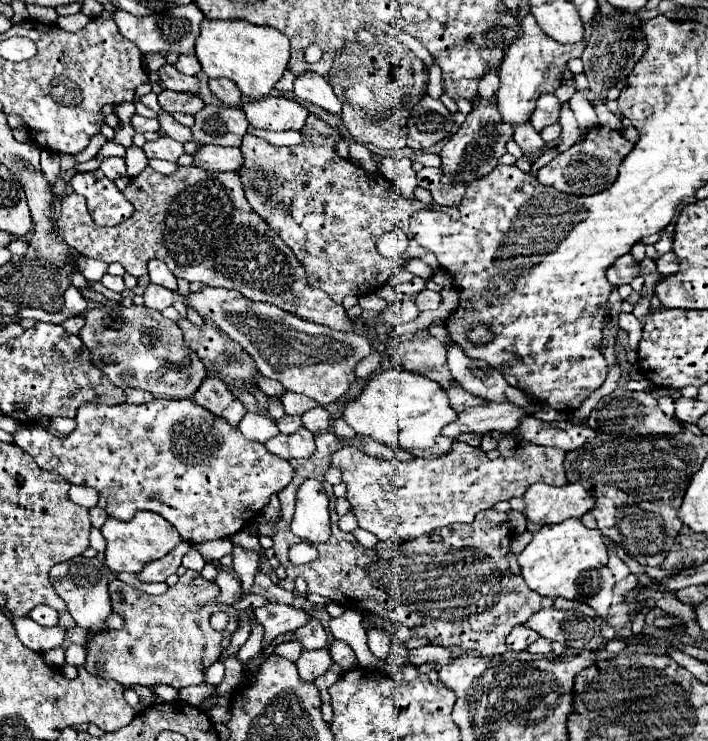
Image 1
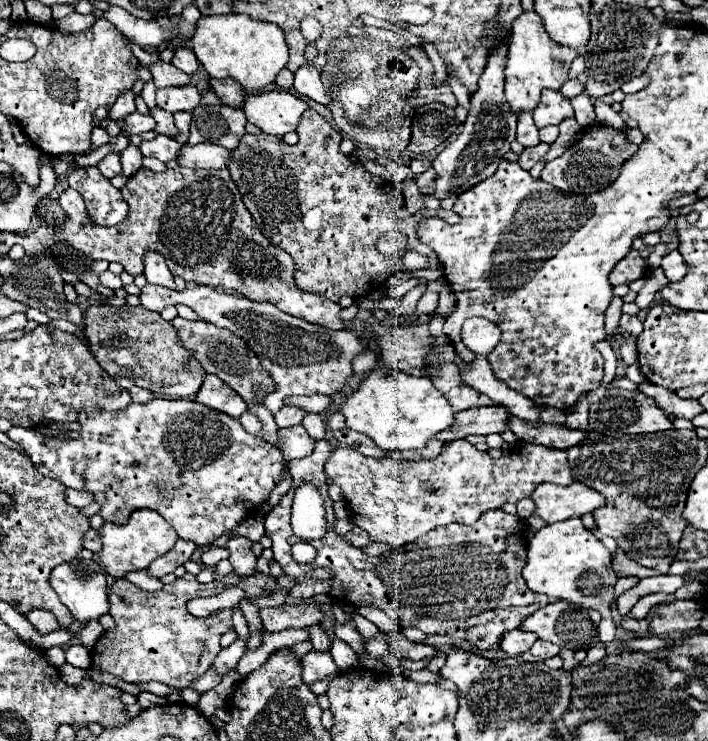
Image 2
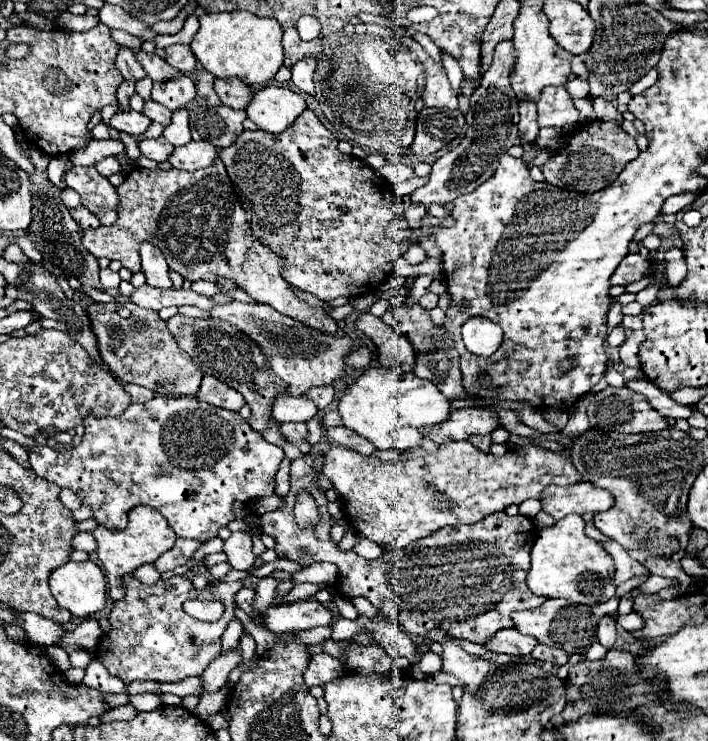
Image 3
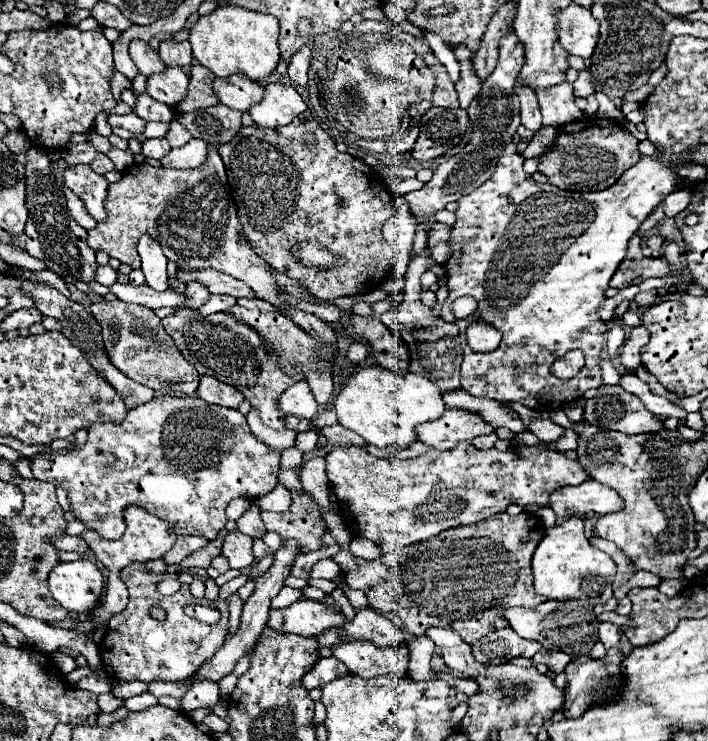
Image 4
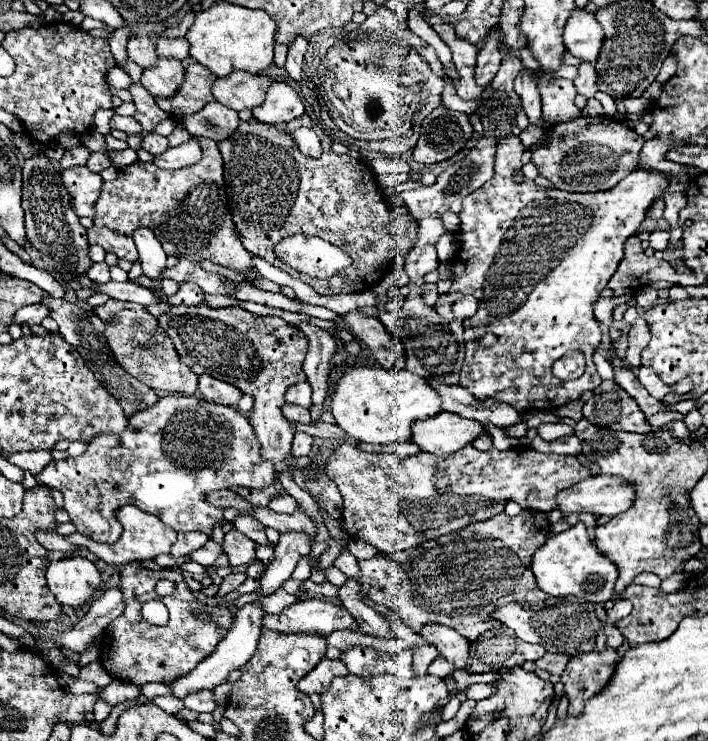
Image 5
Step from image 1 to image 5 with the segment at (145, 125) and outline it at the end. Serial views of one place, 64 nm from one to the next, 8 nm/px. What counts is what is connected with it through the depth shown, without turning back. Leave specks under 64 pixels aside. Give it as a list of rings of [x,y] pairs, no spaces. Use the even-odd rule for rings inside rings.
[[[114,114],[114,118],[110,120],[110,126],[112,128],[118,128],[118,130],[124,130],[124,132],[128,132],[128,134],[140,134],[142,132],[142,126],[140,126],[140,122],[134,118],[134,116],[118,116],[118,114]]]

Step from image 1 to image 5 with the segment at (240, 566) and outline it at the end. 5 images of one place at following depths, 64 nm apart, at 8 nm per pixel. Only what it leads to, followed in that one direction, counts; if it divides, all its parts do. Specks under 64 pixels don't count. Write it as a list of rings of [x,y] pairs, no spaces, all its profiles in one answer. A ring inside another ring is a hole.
[[[230,530],[224,536],[222,542],[224,552],[228,554],[230,566],[248,566],[254,560],[254,550],[256,550],[256,542],[250,540],[248,536],[244,536],[238,530]]]

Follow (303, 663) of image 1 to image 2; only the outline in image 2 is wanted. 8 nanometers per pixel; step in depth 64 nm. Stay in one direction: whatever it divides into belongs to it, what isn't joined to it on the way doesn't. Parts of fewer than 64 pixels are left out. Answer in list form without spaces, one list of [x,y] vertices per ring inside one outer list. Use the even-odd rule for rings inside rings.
[[[308,652],[304,658],[302,658],[302,680],[306,684],[312,684],[316,680],[322,680],[330,674],[336,674],[340,672],[338,666],[334,664],[330,652]]]

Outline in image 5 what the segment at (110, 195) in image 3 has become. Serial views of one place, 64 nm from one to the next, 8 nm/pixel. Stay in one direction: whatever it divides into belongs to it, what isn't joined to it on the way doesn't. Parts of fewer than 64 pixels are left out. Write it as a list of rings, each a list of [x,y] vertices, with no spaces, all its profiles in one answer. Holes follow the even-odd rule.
[[[72,166],[62,172],[64,186],[74,196],[74,212],[78,216],[96,216],[94,204],[102,194],[102,176],[90,172],[86,166]]]

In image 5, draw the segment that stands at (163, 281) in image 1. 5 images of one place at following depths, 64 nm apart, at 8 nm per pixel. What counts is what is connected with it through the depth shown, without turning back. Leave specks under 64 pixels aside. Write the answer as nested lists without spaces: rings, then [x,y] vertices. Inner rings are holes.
[[[136,230],[134,236],[138,254],[140,254],[140,264],[144,270],[144,276],[148,276],[154,282],[154,288],[160,292],[162,286],[162,270],[166,268],[166,252],[162,250],[160,242],[156,240],[152,230]]]

